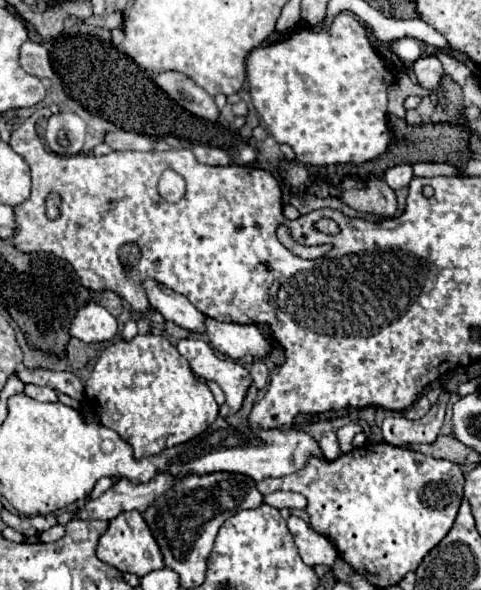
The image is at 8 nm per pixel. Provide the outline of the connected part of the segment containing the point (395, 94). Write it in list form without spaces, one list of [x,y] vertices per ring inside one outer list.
[[[399,74],[397,80],[395,80],[395,82],[389,86],[389,90],[387,90],[387,96],[389,96],[389,106],[387,106],[387,110],[389,110],[389,114],[393,114],[393,116],[405,118],[403,100],[405,100],[407,96],[429,97],[433,94],[434,92],[432,90],[421,88],[419,84],[413,84],[407,74]]]

